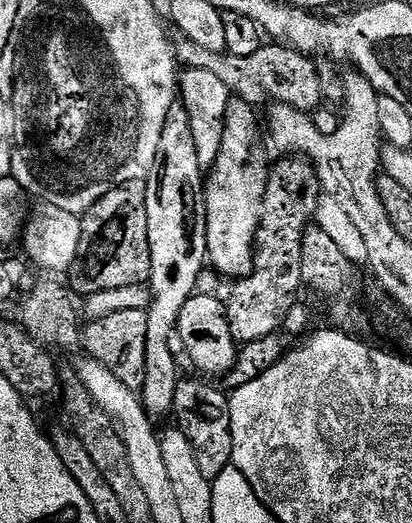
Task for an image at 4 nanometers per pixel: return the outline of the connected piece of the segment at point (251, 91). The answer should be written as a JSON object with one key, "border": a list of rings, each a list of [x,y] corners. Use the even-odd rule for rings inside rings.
{"border":[[[180,37],[177,40],[174,50],[177,64],[181,68],[206,69],[206,73],[214,73],[214,77],[218,77],[218,81],[226,85],[229,96],[246,101],[251,107],[260,109],[268,104],[280,104],[312,113],[325,102],[324,83],[320,79],[319,69],[312,64],[315,62],[292,47],[262,45],[254,53],[250,53],[250,57],[234,57],[227,53],[202,49],[202,45],[198,45],[198,41],[193,39]]]}

